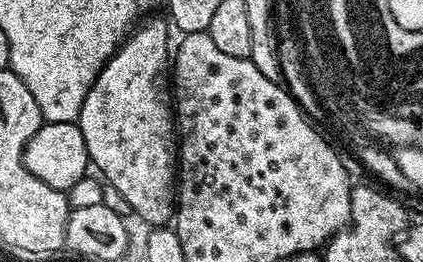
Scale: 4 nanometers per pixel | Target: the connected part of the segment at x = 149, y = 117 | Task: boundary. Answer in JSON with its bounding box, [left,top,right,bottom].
[79,17,179,227]

